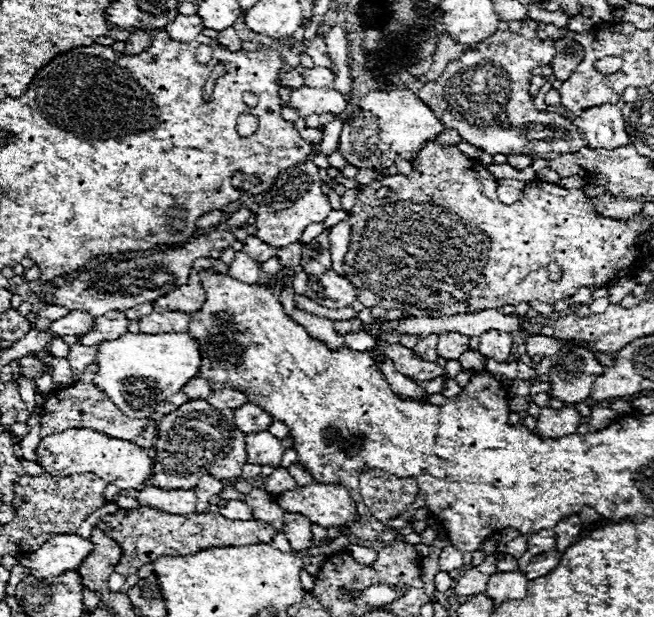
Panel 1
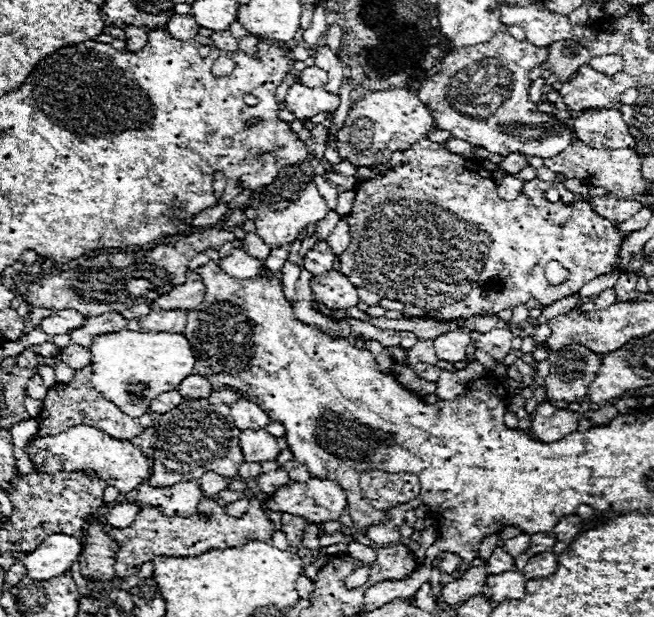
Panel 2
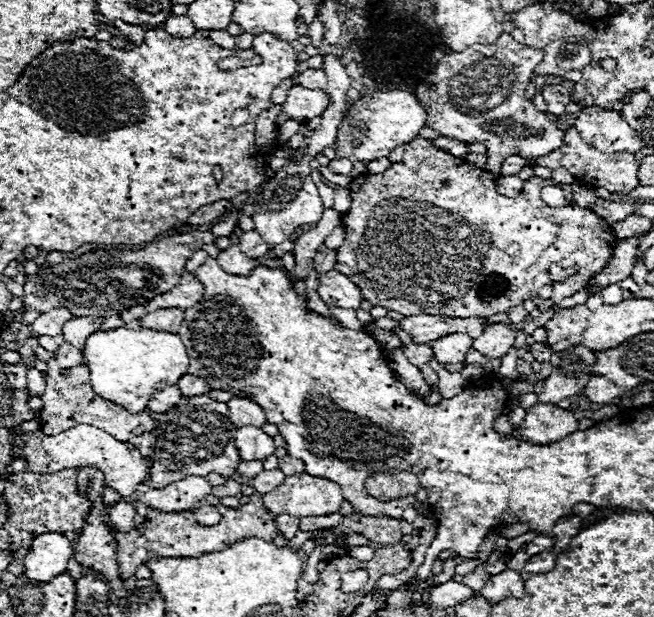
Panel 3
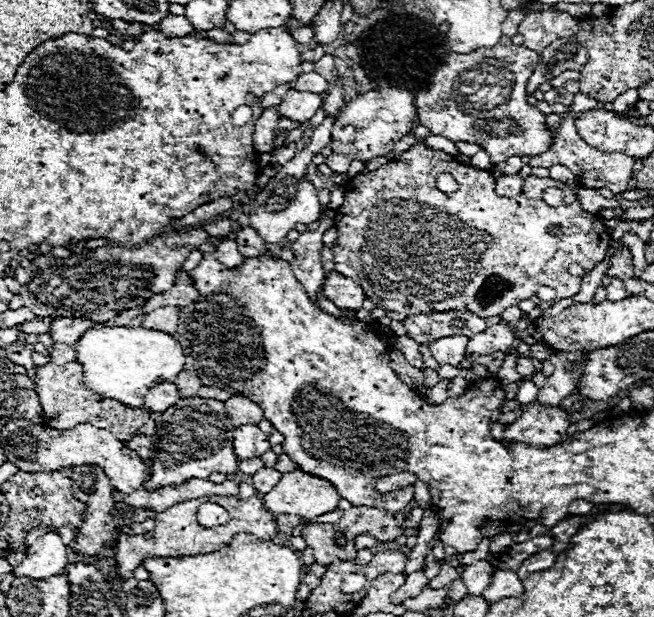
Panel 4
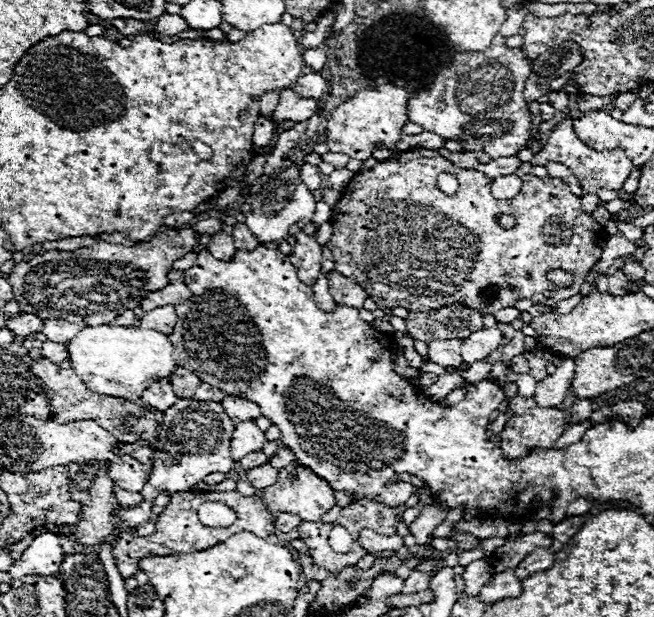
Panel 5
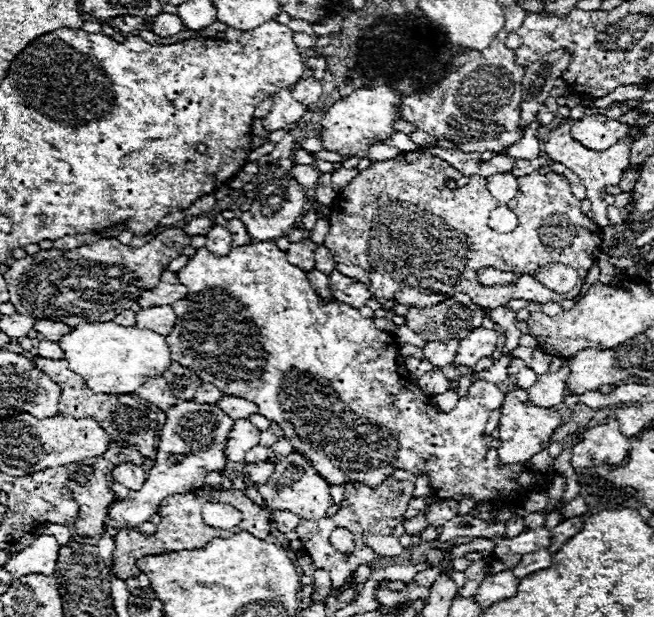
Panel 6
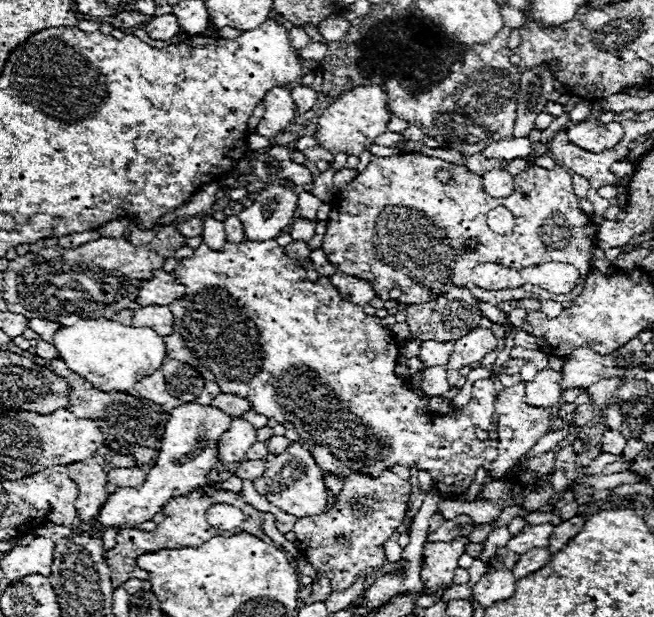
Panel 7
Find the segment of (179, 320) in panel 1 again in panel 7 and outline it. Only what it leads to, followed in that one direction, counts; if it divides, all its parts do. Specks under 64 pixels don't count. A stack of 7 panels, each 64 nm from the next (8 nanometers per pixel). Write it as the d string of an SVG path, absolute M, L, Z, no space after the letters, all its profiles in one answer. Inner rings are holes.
M142 306L140 310L134 312L132 324L154 328L154 332L158 332L164 338L172 332L174 314L170 312L168 306Z

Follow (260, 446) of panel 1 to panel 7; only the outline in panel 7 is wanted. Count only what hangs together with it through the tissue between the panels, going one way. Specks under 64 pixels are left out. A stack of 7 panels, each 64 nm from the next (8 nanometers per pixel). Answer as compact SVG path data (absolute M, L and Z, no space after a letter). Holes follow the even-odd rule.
M234 418L230 428L222 434L222 440L218 442L218 458L222 462L242 462L246 450L256 442L258 440L254 426L242 418Z

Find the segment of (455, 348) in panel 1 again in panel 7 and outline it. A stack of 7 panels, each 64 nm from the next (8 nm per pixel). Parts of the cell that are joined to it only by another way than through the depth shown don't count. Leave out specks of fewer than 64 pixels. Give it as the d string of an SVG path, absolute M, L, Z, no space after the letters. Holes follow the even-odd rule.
M426 340L420 344L420 360L424 366L446 366L454 352L454 342L436 342Z

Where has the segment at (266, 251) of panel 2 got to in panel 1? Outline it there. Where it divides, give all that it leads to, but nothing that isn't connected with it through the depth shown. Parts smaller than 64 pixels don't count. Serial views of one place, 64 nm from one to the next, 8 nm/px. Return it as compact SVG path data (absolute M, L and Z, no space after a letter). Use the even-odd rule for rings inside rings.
M248 236L248 238L246 238L246 242L244 242L244 252L246 252L252 260L256 260L256 262L266 262L266 260L270 260L270 258L276 256L276 248L272 248L270 244L258 240L256 236Z

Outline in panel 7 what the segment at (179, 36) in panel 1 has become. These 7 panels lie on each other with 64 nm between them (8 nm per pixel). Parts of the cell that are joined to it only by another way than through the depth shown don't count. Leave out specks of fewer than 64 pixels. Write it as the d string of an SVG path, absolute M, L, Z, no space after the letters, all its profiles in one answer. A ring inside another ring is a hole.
M162 14L162 16L154 16L152 22L148 22L144 26L144 30L152 36L152 40L170 40L182 28L180 28L180 24L178 24L174 14Z

